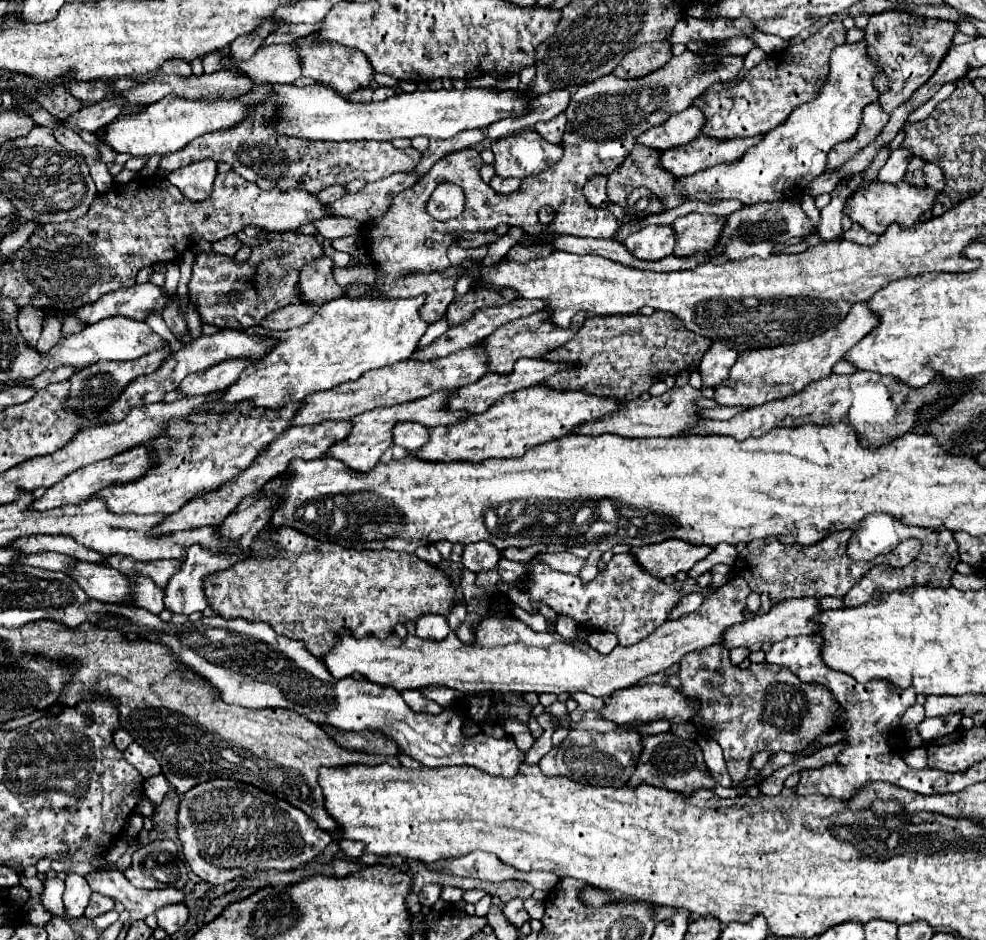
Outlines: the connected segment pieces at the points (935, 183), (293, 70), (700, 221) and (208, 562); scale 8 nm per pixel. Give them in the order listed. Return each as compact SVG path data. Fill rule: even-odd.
M925 164L923 172L925 172L927 186L933 186L937 192L941 192L945 188L945 172L941 170L941 166L937 166L937 164Z
M275 44L267 48L259 48L249 62L241 62L241 66L231 66L259 82L277 82L277 84L293 84L301 76L301 60L299 48L291 44Z
M687 214L673 222L677 234L677 256L691 256L695 252L709 252L721 238L725 228L725 216L713 214Z
M193 544L181 564L181 568L171 576L167 588L165 588L165 606L173 612L179 612L179 614L193 614L193 612L201 612L207 608L207 598L203 594L203 578L213 574L213 572L219 572L219 570L227 570L231 568L233 564L237 564L241 558L239 556L233 556L233 554L223 554L223 552L211 552L211 550L205 550L203 546L199 544Z

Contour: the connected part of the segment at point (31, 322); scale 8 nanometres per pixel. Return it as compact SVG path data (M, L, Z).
M25 306L19 312L17 326L19 326L19 334L23 336L25 344L35 346L39 336L41 336L41 328L43 328L43 312L33 308L33 306Z

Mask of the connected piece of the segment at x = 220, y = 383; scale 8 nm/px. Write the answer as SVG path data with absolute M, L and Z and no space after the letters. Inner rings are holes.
M221 362L217 366L207 368L205 372L189 374L181 384L179 384L179 394L181 396L197 396L197 394L209 394L215 390L225 390L229 384L233 384L241 370L245 370L249 362Z

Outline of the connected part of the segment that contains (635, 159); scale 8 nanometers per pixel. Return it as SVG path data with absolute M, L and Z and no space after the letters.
M635 146L633 148L633 154L629 154L627 162L623 162L613 174L611 174L611 186L607 186L607 196L611 202L615 204L625 204L625 198L631 194L633 188L639 188L639 186L645 186L649 188L653 194L657 194L657 198L661 200L661 204L665 206L665 210L671 210L671 208L677 208L681 206L683 202L687 202L689 198L681 198L681 194L677 192L675 188L677 184L677 178L665 170L661 166L661 152L655 150L655 148L647 148L647 146Z

